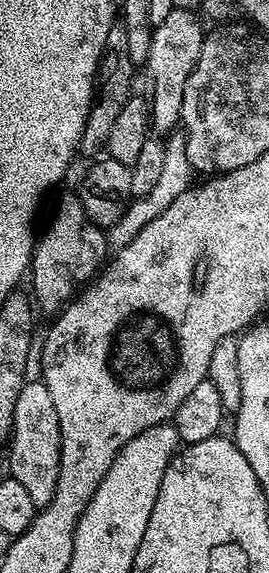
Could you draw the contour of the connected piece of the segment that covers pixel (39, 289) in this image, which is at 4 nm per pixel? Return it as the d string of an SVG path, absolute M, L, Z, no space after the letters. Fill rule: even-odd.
M80 197L63 199L57 215L42 234L40 231L33 247L33 260L27 278L33 281L31 294L36 305L40 309L42 306L49 316L56 315L78 293L79 288L84 287L102 269L106 258L106 231L85 215Z

